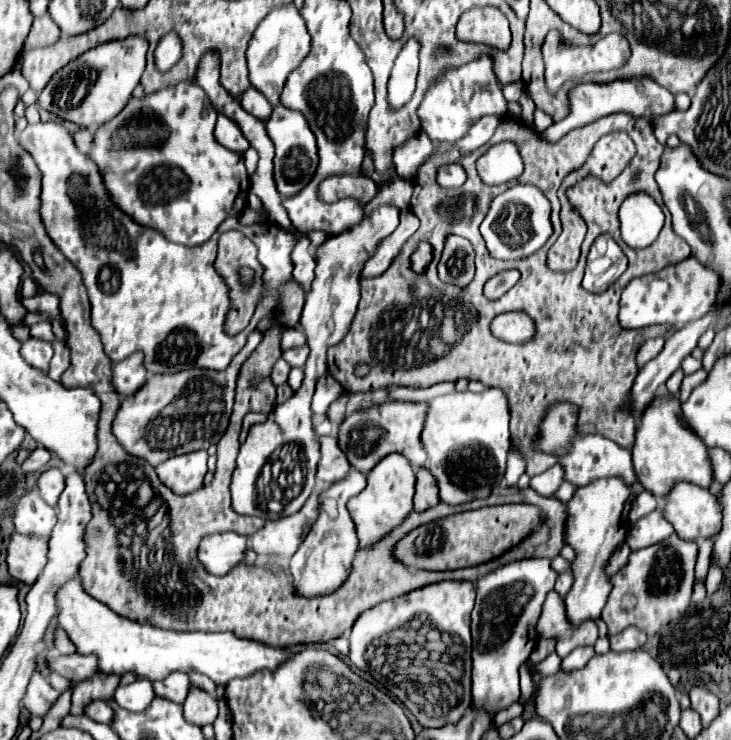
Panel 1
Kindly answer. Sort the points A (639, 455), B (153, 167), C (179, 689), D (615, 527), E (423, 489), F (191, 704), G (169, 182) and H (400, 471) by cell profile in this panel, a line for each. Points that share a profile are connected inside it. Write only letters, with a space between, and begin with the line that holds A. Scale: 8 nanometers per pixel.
A
B G
C
D
E
F
H

